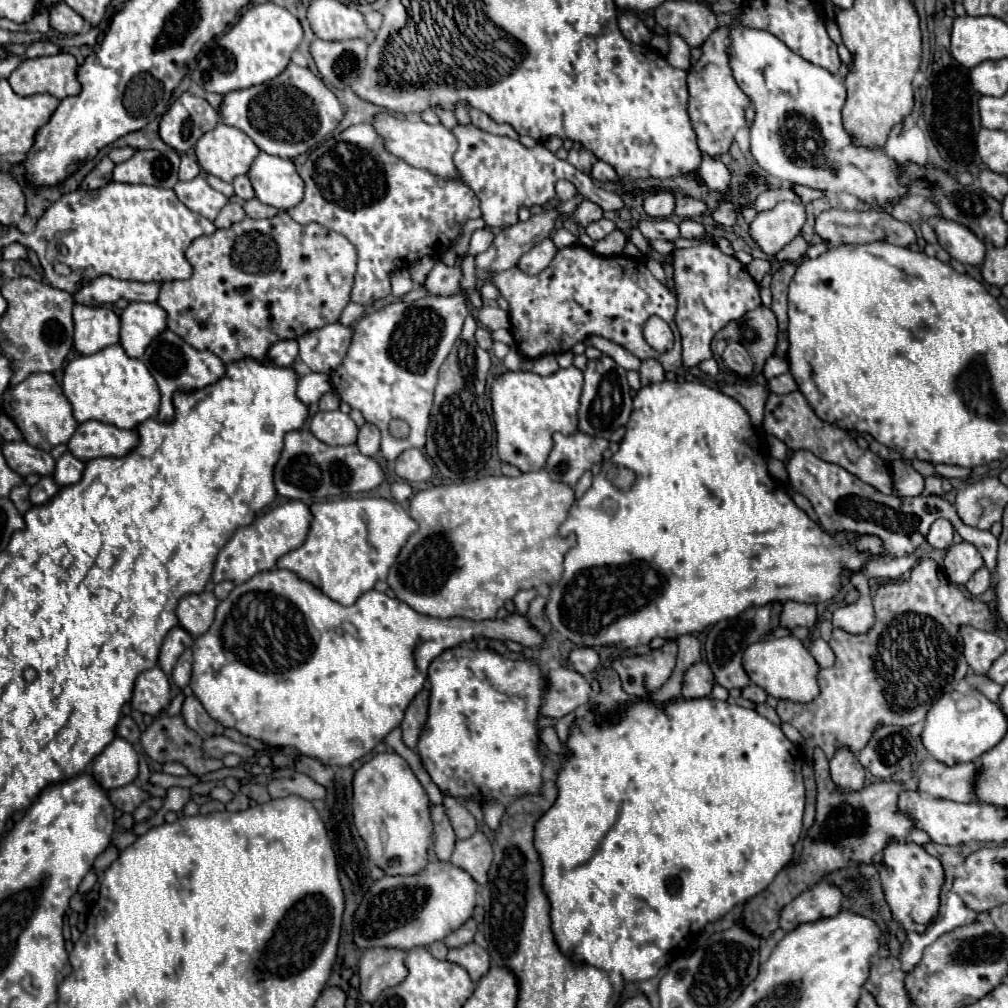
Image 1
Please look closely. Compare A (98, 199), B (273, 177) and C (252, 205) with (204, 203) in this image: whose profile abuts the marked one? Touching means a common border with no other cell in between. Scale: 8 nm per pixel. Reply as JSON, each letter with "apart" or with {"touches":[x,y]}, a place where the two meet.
{"A":{"touches":[189,208]},"B":"apart","C":"apart"}

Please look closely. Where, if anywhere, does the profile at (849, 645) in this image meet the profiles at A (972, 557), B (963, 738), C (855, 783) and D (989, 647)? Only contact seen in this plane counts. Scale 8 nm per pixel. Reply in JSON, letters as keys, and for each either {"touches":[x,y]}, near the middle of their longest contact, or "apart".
{"A":{"touches":[949,578]},"B":{"touches":[935,702]},"C":{"touches":[846,748]},"D":{"touches":[962,640]}}

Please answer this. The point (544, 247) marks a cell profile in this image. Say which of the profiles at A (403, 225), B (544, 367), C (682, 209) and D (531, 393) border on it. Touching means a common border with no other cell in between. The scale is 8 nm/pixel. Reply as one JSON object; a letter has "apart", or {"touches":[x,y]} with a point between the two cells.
{"A":"apart","B":"apart","C":"apart","D":"apart"}

